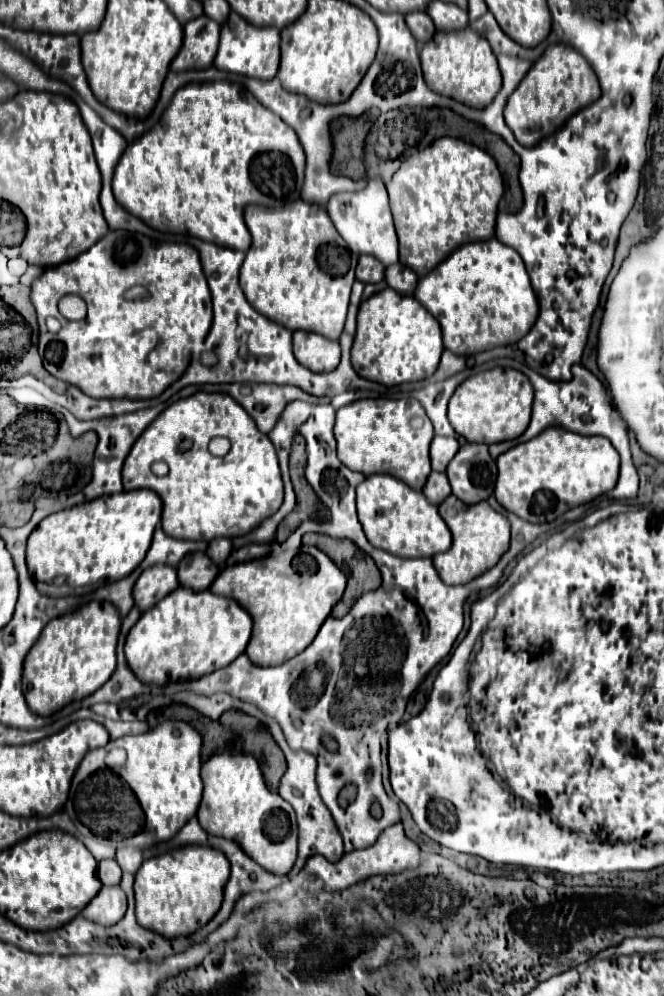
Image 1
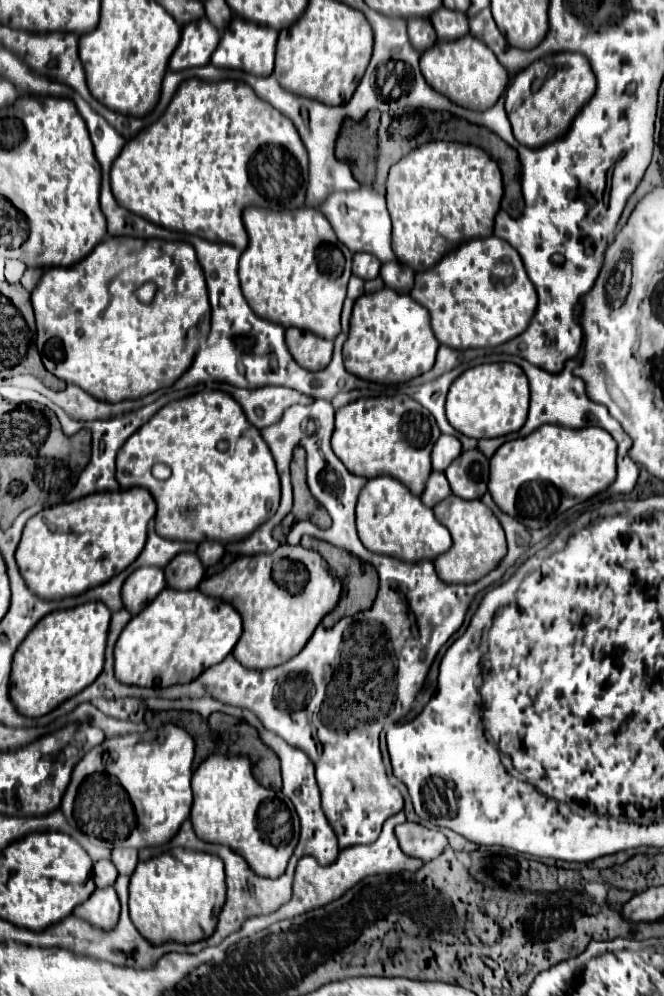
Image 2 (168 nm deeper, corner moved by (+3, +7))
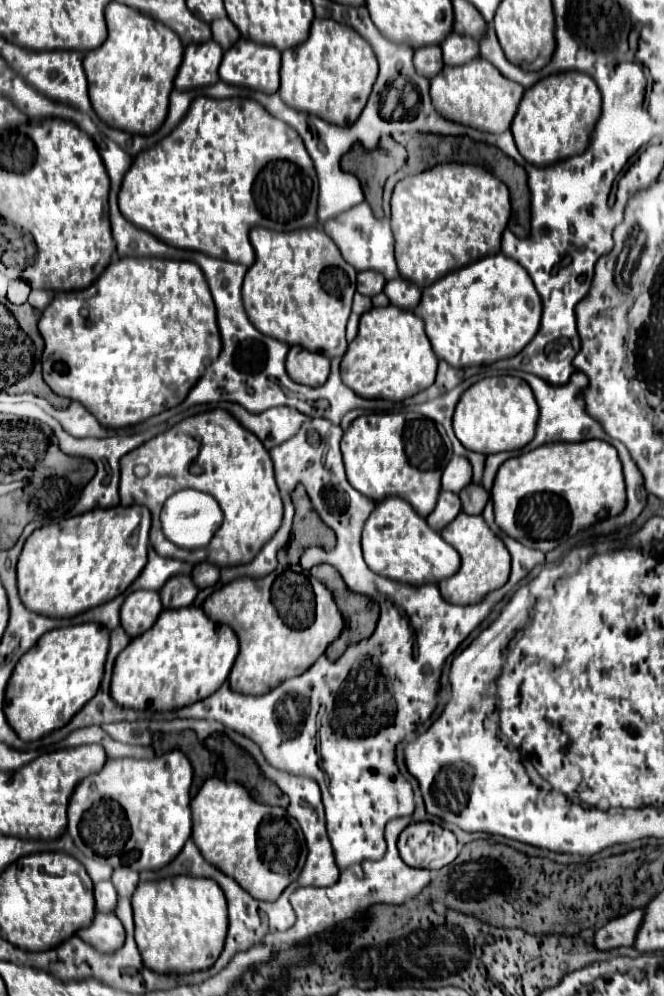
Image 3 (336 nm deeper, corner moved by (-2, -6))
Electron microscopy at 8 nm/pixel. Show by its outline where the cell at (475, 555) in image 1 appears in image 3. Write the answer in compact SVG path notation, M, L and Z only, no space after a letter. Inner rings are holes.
M459 513L453 523L449 523L443 531L441 537L453 545L461 557L461 567L451 579L443 579L439 583L439 591L443 599L455 605L473 605L479 603L487 593L503 587L509 579L509 569L511 569L511 555L505 547L505 543L491 533L487 523L483 521L481 515L467 515Z

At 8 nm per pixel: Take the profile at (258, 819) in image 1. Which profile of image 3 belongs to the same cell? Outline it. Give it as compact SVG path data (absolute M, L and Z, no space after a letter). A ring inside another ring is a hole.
M207 779L191 799L191 819L191 839L207 863L235 879L259 901L275 901L299 877L305 865L307 845L299 823L281 807L267 807L253 801L239 783Z

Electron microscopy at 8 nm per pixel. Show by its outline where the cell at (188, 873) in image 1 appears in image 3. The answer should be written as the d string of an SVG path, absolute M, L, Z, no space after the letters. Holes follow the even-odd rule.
M177 875L139 883L131 903L135 943L151 971L159 975L185 975L213 967L227 935L227 901L213 879Z

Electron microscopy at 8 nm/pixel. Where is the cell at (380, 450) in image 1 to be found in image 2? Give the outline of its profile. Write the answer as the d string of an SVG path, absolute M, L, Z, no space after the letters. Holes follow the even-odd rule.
M410 396L360 398L356 402L342 406L340 410L336 410L336 428L332 434L332 450L352 474L358 474L364 478L376 478L378 474L390 474L392 478L398 478L400 482L404 482L404 486L408 486L410 492L420 496L422 486L432 470L430 450L438 436L440 436L440 430L434 422L432 414L424 406L414 402Z

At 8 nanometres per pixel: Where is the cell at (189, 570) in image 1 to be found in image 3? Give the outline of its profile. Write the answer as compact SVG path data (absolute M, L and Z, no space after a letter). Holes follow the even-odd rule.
M175 575L163 585L159 595L163 609L181 609L193 603L193 599L197 597L197 587L191 577Z

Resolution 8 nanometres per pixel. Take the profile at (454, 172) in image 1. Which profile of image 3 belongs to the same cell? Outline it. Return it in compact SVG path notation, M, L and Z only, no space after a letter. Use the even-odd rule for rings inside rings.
M441 163L433 169L399 181L391 197L391 229L395 237L395 259L401 277L411 279L411 283L425 289L449 271L475 263L485 255L499 253L501 233L507 227L509 215L511 205L507 185L477 165Z

